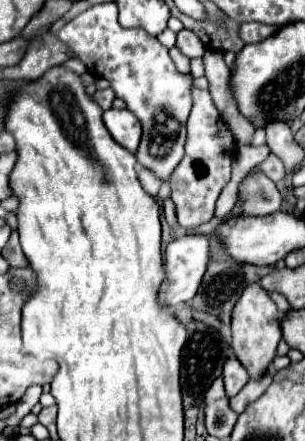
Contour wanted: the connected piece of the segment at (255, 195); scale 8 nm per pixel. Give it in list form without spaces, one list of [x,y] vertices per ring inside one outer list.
[[[250,172],[238,190],[246,198],[242,210],[244,216],[268,216],[282,206],[282,196],[276,190],[276,184],[260,172]]]

